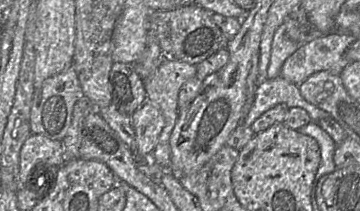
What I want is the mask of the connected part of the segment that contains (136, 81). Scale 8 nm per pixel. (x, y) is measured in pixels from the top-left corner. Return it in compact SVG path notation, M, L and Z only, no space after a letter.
M114 62L109 80L112 105L121 112L131 115L147 101L144 78L137 71L136 63Z

